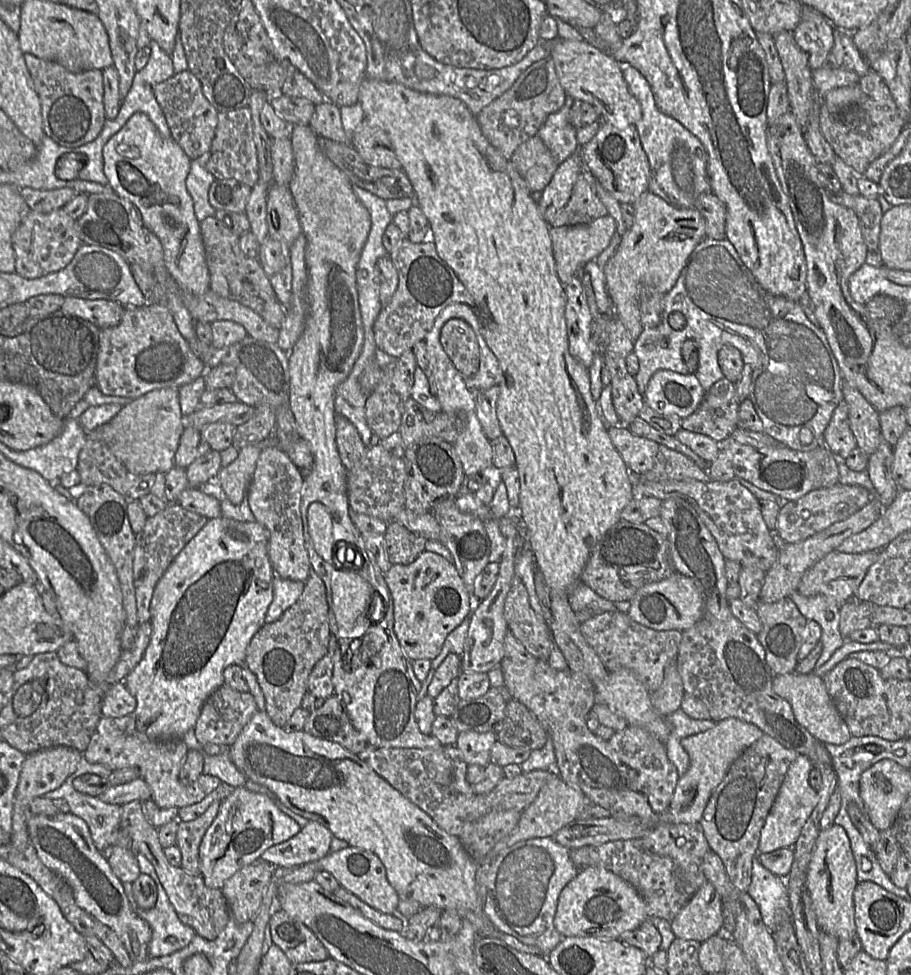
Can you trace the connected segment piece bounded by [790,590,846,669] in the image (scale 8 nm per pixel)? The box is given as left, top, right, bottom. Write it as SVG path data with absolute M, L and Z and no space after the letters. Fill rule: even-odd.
M798 590L792 592L790 597L808 621L815 621L821 626L823 652L816 663L816 669L819 669L846 641L839 630L841 605L831 596L804 596Z

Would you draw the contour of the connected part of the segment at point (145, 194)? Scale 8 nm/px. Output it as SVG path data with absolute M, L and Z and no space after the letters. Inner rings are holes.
M142 112L134 113L103 147L103 169L113 192L130 201L140 212L146 228L158 237L163 247L165 266L179 287L201 295L209 289L210 275L200 232L201 222L195 216L193 200L185 184L191 161L177 142L162 137L149 117Z

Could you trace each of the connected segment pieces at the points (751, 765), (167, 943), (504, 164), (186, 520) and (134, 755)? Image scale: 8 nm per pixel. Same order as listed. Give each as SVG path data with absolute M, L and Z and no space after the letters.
M764 734L733 762L699 821L711 850L721 858L731 883L740 891L747 891L751 883L761 831L785 775L798 755Z
M137 853L137 861L140 873L149 875L155 882L157 887L157 901L153 908L145 910L138 907L133 895L133 887L131 882L124 882L123 889L132 910L143 920L145 920L152 931L152 937L148 945L149 957L162 957L170 955L184 947L186 947L196 936L195 931L190 926L183 924L178 918L173 905L171 904L165 889L161 885L155 868L152 863L141 853Z
M366 78L360 86L357 102L361 105L365 117L387 133L395 154L402 165L402 171L411 182L416 205L420 207L428 220L438 255L453 269L475 302L480 331L489 349L496 356L501 370L500 394L497 400L496 413L502 434L509 441L515 454L515 467L518 470L520 482L518 511L527 529L534 562L552 591L568 594L581 581L581 574L595 544L611 527L620 521L621 512L633 500L634 476L628 470L608 435L608 425L603 420L598 404L590 391L588 368L576 361L569 353L564 284L557 276L549 224L542 217L538 204L533 199L526 182L514 169L511 162L489 143L482 133L477 117L461 100L446 95L418 92L399 83Z
M168 503L167 507L152 517L148 517L144 528L136 534L133 561L133 579L137 604L138 624L151 621L151 600L154 589L170 564L185 545L203 528L209 519L206 516L187 510L177 503Z
M130 715L123 717L105 717L102 716L91 736L89 744L83 756L89 763L99 763L111 771L135 767L140 772L140 778L146 781L151 789L151 798L155 804L160 807L177 807L181 808L187 805L200 802L209 793L215 790L222 782L218 777L202 773L196 781L191 784L183 784L179 779L180 769L187 752L189 751L186 743L182 738L170 740L152 740L141 734L128 734L126 731Z

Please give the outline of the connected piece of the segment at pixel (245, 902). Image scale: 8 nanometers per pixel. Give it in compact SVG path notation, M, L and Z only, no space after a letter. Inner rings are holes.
M257 860L241 868L224 882L221 892L229 908L229 919L230 917L233 918L239 924L254 920L261 906L264 892L271 883L276 868L275 865L266 860Z

